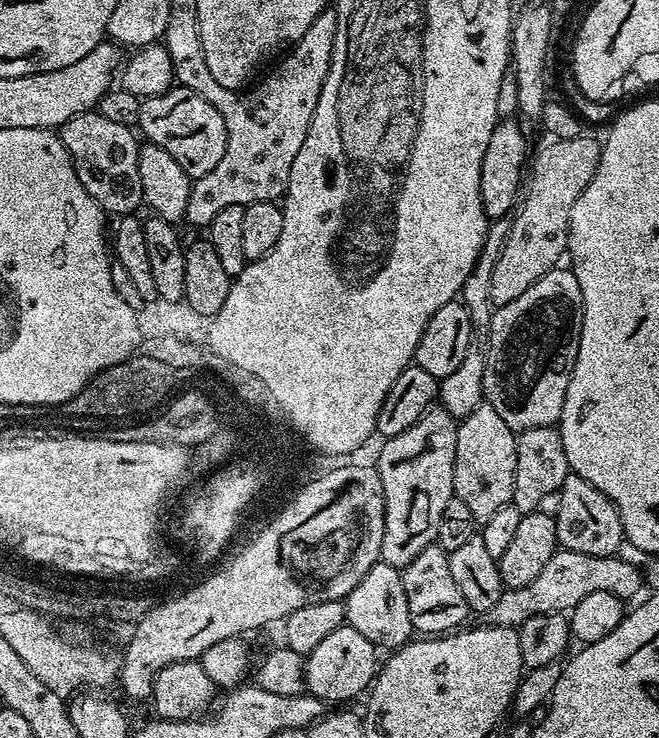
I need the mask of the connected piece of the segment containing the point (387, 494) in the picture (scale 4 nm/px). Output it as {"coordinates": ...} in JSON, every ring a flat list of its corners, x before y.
{"coordinates":[[429,408,410,430,387,437,380,448,374,467,382,478,384,491,384,533,380,559,385,564,403,569,422,550,436,543,442,510,454,494,454,462,458,446,457,420,445,408]]}

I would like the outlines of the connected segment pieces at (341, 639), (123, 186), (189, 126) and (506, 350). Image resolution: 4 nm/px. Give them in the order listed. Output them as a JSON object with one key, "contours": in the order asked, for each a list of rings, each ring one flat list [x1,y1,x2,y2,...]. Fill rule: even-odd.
{"contours":[[[345,622,341,628,333,630,327,638,322,638,322,642,318,642,318,646,314,646,314,650,306,657,304,662,304,687,308,695,317,696,328,706,340,706,345,702,352,702,348,700,354,699,355,696,361,695,360,697,363,697,371,689,373,680,376,679,378,671,376,655,378,655,378,649,376,645,370,642,370,638,358,634,358,630,354,630]],[[93,110,70,118,59,128,58,135,70,154,78,182,82,182,86,194,90,194,105,213,112,215,113,212,116,218,131,216,137,211,136,207,144,204,138,170,141,141,133,129,110,122,110,118,102,118,99,111]],[[173,86,166,94,147,97,140,106,138,132,147,143,162,146,193,180,210,174,226,154,226,122,222,122,222,114,202,94,189,88]],[[557,266,551,268,526,294,514,298,514,302,499,305,492,313,490,334,488,335,488,357,484,375,484,399,494,410,498,410,502,422,519,434,534,430,534,426,547,428,559,425,562,406,566,402,566,390,578,358,578,342,582,330,582,290,578,278,571,267]]]}

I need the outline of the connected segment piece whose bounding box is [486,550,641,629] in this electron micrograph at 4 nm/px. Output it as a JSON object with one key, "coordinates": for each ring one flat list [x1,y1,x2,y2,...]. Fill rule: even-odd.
{"coordinates":[[558,550,550,558,550,562,546,562,542,574,538,574,538,578,530,582,530,586,504,591,502,598,498,598,498,602,494,602,494,606,490,606,486,613,487,623,497,628,519,629,520,624,526,622,526,618,534,618,534,614,571,613,572,608,582,602,582,598,589,594,598,594,598,590,606,590,619,600,631,601,631,596,641,595,640,572,622,557,620,554,595,556]]}

